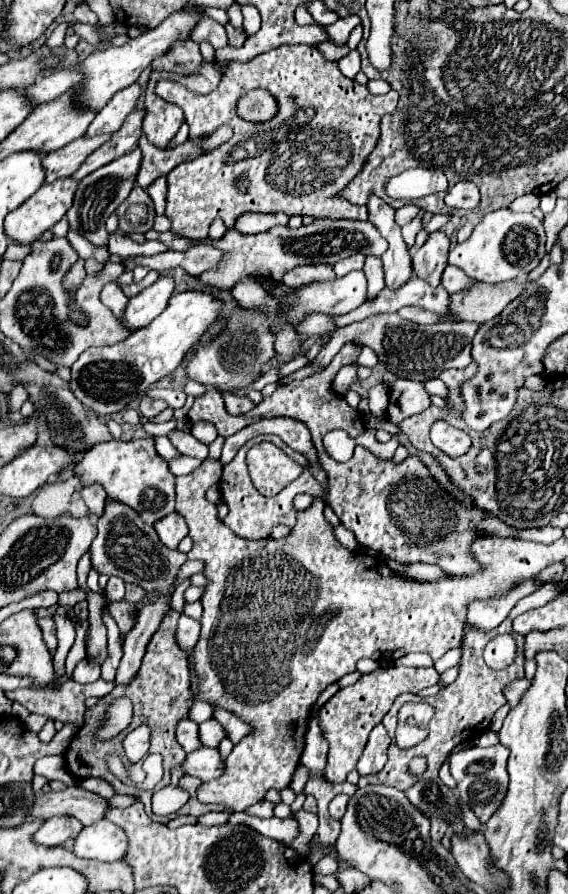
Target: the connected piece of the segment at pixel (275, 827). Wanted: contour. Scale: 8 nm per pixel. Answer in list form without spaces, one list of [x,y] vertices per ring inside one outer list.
[[[232,812],[230,814],[230,824],[248,824],[250,828],[256,828],[256,832],[264,834],[264,836],[272,836],[274,840],[280,840],[282,844],[292,844],[298,834],[300,834],[300,828],[298,828],[298,822],[296,818],[268,818],[268,820],[262,820],[262,818],[254,818],[254,816],[248,816],[244,812]]]

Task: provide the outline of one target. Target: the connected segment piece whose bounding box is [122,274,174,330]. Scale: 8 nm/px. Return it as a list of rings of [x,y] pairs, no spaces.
[[[164,274],[148,290],[142,290],[138,296],[128,300],[122,322],[128,330],[138,330],[148,326],[156,316],[164,312],[170,296],[174,292],[174,278]]]

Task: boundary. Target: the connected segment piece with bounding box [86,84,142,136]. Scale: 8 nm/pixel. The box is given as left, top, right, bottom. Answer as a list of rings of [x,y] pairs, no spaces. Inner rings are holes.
[[[132,84],[120,92],[114,94],[114,98],[96,114],[96,118],[92,120],[86,136],[96,136],[96,134],[104,134],[104,132],[116,132],[126,116],[136,108],[136,102],[142,94],[140,84]]]

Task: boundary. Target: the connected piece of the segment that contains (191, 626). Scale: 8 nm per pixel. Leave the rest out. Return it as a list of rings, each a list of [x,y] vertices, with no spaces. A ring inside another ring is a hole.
[[[182,614],[180,620],[178,620],[178,630],[176,630],[176,638],[178,638],[178,644],[186,648],[186,652],[190,654],[196,640],[200,636],[200,622],[196,622],[194,618]]]

